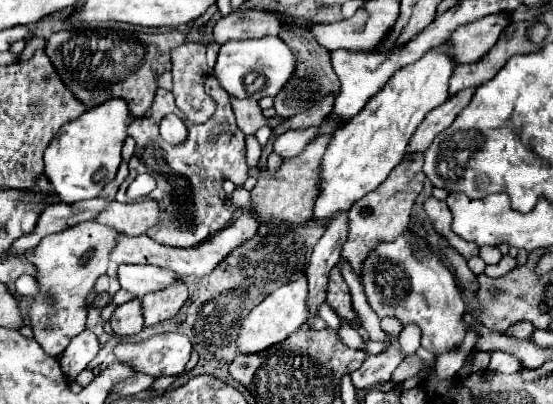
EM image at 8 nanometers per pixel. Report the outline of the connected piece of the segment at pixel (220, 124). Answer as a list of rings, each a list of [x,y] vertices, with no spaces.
[[[212,76],[206,78],[204,88],[206,94],[216,102],[216,112],[212,114],[212,118],[202,126],[190,126],[186,142],[178,146],[170,146],[166,140],[160,138],[156,130],[156,138],[148,138],[148,134],[140,136],[144,142],[142,146],[136,146],[128,162],[130,174],[116,194],[118,202],[130,202],[130,198],[126,196],[126,188],[140,172],[146,172],[156,180],[156,190],[152,192],[152,198],[160,206],[160,218],[150,228],[150,232],[146,232],[146,236],[154,238],[154,242],[162,246],[192,248],[228,226],[232,220],[232,210],[228,210],[226,194],[222,190],[224,176],[228,176],[238,188],[242,188],[248,178],[248,166],[244,158],[244,134],[236,126],[230,98]]]

